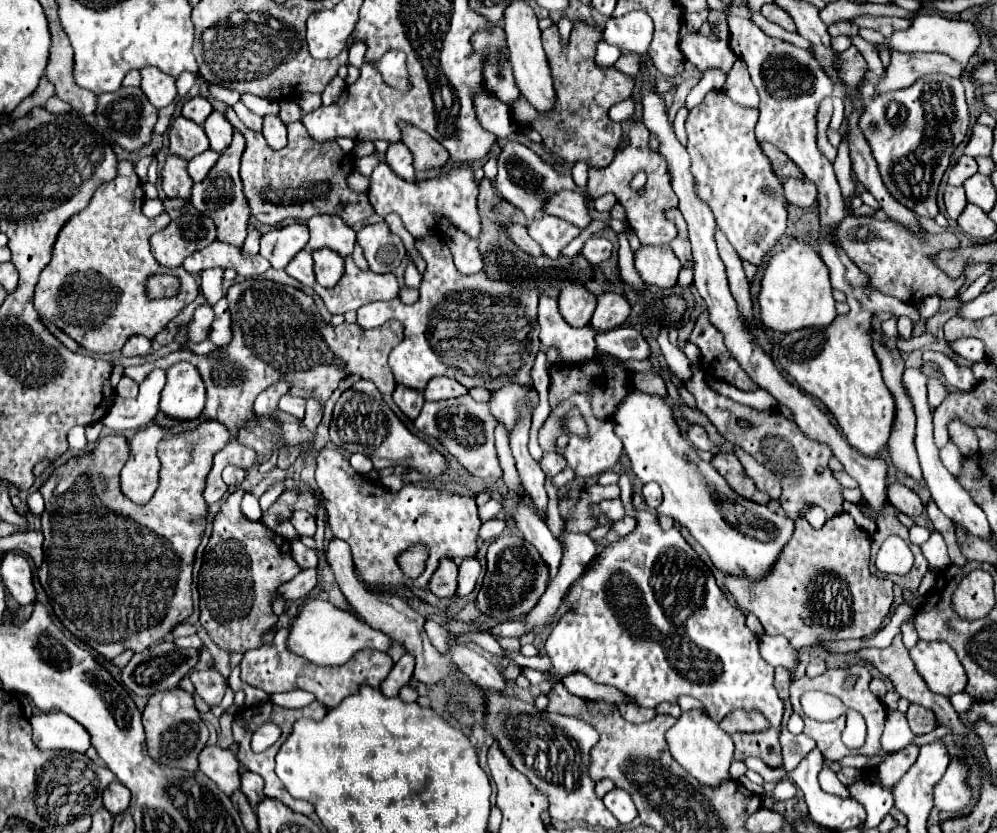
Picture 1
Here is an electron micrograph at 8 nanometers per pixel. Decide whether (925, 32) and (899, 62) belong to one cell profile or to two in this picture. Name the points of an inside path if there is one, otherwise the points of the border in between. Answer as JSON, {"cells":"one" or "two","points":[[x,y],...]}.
{"cells":"two","points":[[891,50],[901,51],[902,53],[945,53],[946,55],[949,55],[952,59],[955,59],[962,66],[962,70]]}

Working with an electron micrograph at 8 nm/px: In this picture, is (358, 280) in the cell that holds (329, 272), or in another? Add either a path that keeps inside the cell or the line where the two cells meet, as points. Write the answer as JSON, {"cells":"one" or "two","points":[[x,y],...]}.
{"cells":"two","points":[[316,282],[318,282],[322,287],[335,287],[338,284],[338,281],[340,281],[341,276],[344,276],[345,258]]}

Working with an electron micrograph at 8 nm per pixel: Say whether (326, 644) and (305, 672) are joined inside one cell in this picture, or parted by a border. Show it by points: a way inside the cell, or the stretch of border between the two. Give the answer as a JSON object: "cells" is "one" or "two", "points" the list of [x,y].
{"cells":"two","points":[[291,626],[288,641],[289,650],[292,650],[293,654],[299,655],[309,662],[316,663],[316,665],[344,665],[358,651],[366,649]]}

